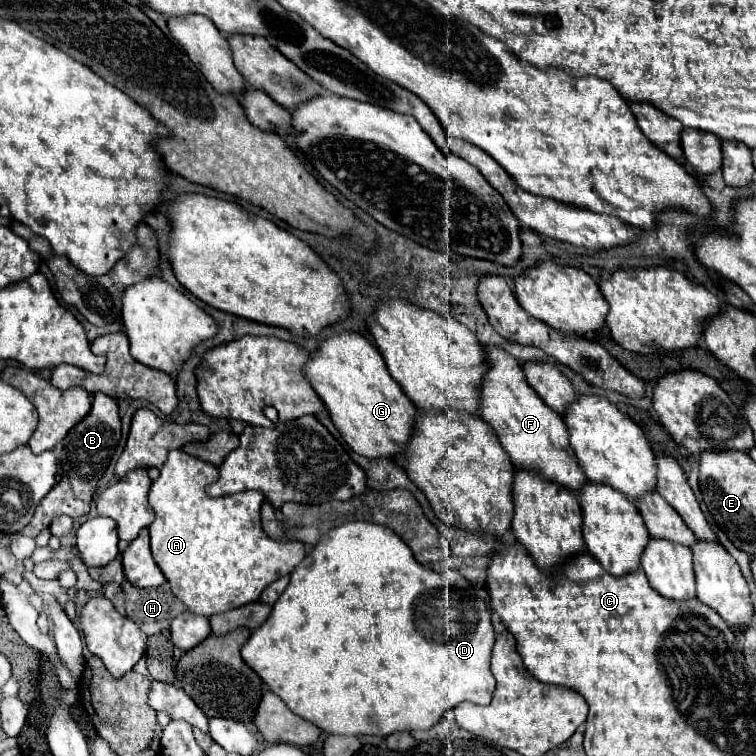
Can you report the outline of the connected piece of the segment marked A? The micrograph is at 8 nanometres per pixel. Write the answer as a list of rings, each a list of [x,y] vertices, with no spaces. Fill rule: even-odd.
[[[171,450],[165,464],[161,466],[161,476],[151,484],[149,490],[149,504],[155,510],[155,520],[149,526],[153,560],[171,584],[173,594],[193,614],[201,616],[213,616],[231,608],[245,606],[249,602],[257,602],[261,592],[271,582],[291,574],[293,568],[305,558],[303,542],[277,542],[263,532],[259,518],[259,508],[263,502],[261,492],[243,492],[221,498],[208,496],[208,480],[218,477],[218,468],[212,464],[197,460],[183,450]]]

